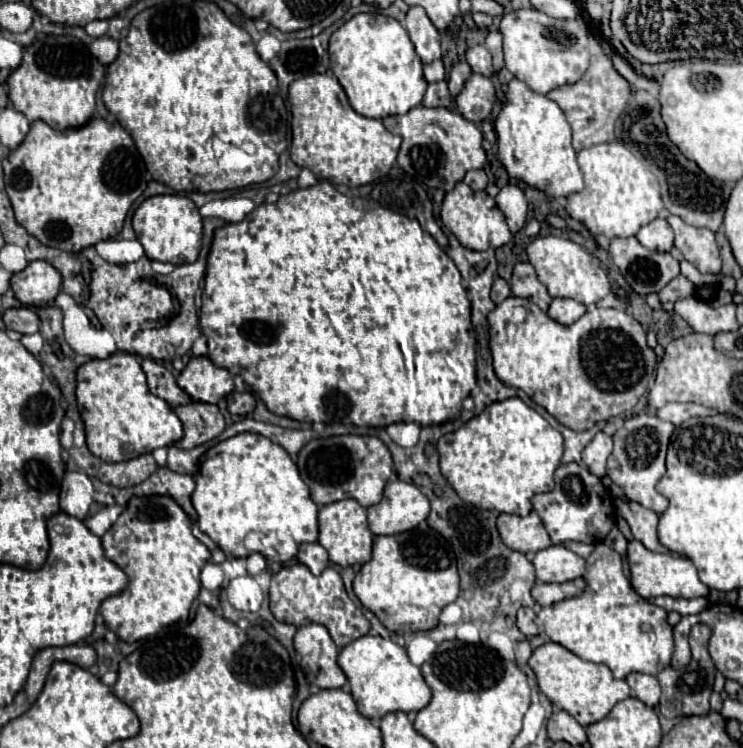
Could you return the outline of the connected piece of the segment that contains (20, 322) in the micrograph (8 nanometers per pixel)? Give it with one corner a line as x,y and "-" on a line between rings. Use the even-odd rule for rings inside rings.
18,307
18,309
8,309
2,315
2,321
6,329
28,335
28,333
38,333
40,329
40,317
36,315
34,309
30,307

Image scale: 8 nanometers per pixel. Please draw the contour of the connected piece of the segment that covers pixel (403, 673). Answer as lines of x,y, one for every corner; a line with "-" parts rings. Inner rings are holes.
364,635
338,653
338,665
348,677
358,711
368,719
380,719
392,711
420,711
430,703
432,691
426,685
420,669
410,663
406,649
392,639

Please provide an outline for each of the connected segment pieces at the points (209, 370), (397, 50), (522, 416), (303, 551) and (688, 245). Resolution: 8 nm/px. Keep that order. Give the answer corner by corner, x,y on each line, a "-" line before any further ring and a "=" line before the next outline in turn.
192,357
176,383
194,401
202,403
218,403
234,389
232,375
226,369
216,367
208,357
=
358,13
332,33
328,53
332,71
356,113
384,119
388,115
408,113
422,103
428,85
422,75
422,61
418,61
406,29
396,19
380,13
=
518,397
486,405
480,415
474,415
460,429
438,439
440,471
454,487
458,497
478,509
496,509
500,513
512,513
520,517
526,517
530,513
532,495
554,489
554,469
560,465
562,449
562,435
540,413
536,413
=
302,543
298,551
298,561
304,563
314,575
320,575
328,565
328,553
320,543
=
668,217
670,227
676,233
676,247
682,251
684,259
690,261
700,273
718,273
720,271
720,253
714,241
714,233
704,227
692,227
680,217

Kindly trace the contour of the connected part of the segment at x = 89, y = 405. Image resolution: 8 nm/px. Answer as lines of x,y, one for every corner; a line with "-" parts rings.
118,351
106,359
90,359
76,373
76,401
86,427
88,449
102,461
128,461
182,439
182,423
172,407
152,395
134,355

